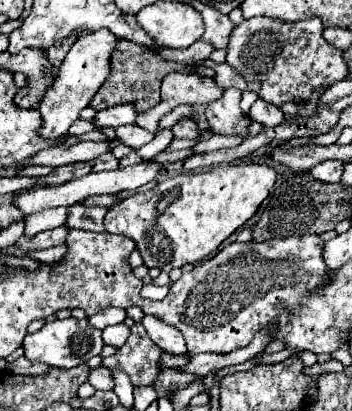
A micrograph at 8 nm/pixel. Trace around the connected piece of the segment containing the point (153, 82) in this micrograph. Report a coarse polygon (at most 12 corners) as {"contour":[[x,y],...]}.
{"contour":[[120,40],[110,76],[90,106],[134,104],[142,114],[160,102],[170,72],[194,72]]}

